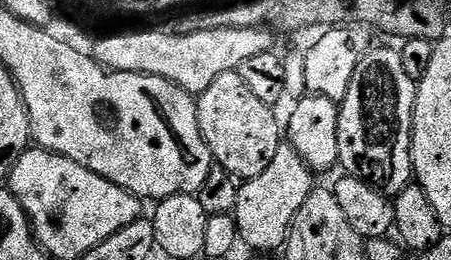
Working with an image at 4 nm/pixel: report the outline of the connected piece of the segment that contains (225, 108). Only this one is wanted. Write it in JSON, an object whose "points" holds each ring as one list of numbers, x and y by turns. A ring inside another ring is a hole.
{"points":[[237,70,221,74,221,78,217,78,203,92,198,93,195,109,199,129,209,146,212,161,229,170,240,181,257,178,257,174,262,174,265,166,273,162,281,143,281,120,275,117,276,109,272,105,261,102,261,98,256,98,253,90,245,86,245,78,241,78]]}

